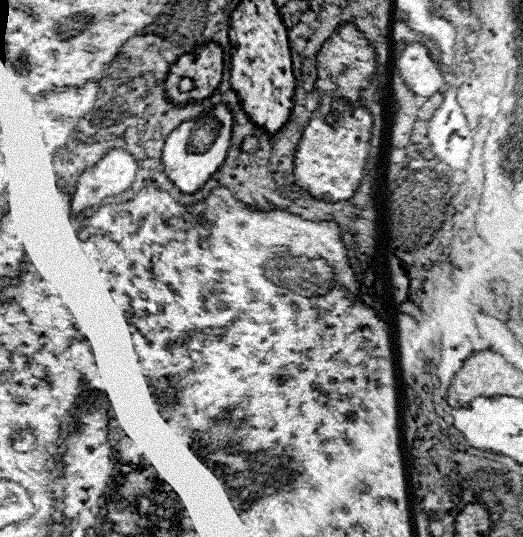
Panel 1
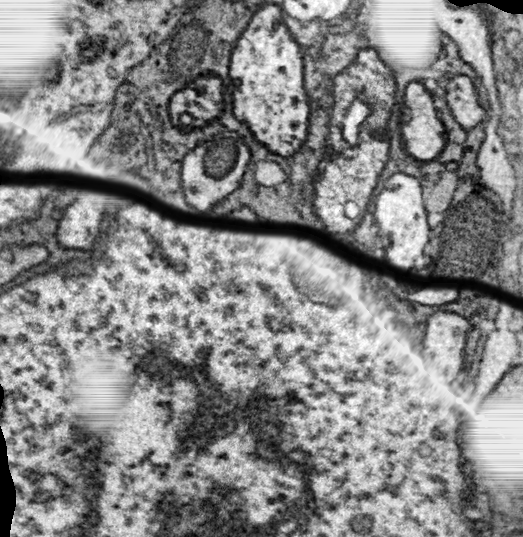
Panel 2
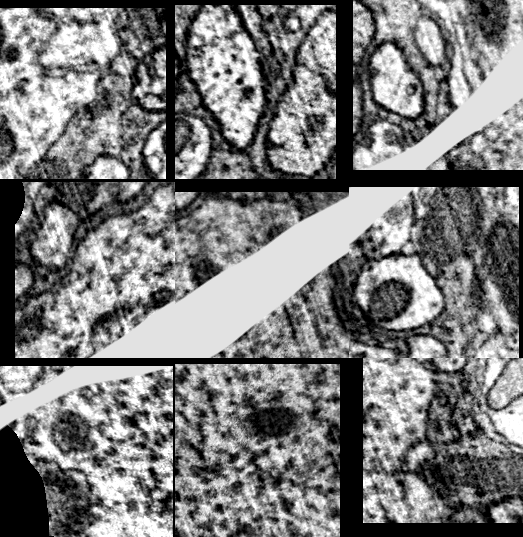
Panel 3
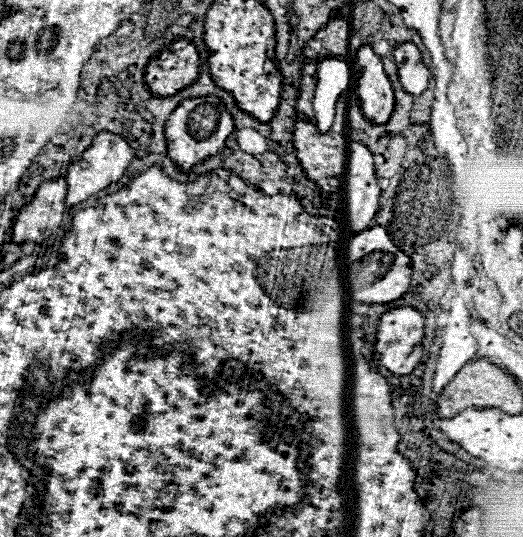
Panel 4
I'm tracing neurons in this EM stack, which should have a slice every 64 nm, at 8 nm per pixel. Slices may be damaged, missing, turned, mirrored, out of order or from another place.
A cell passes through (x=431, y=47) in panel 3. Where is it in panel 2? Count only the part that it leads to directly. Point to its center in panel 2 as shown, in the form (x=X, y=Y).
(x=461, y=94)

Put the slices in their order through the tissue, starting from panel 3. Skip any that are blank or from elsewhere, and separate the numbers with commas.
3, 1, 2, 4

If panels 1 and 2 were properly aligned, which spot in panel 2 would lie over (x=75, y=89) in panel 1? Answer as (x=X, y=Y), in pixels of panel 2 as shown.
(x=96, y=112)

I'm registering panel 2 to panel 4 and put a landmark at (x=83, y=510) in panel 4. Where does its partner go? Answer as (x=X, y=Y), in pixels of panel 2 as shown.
(x=113, y=514)

